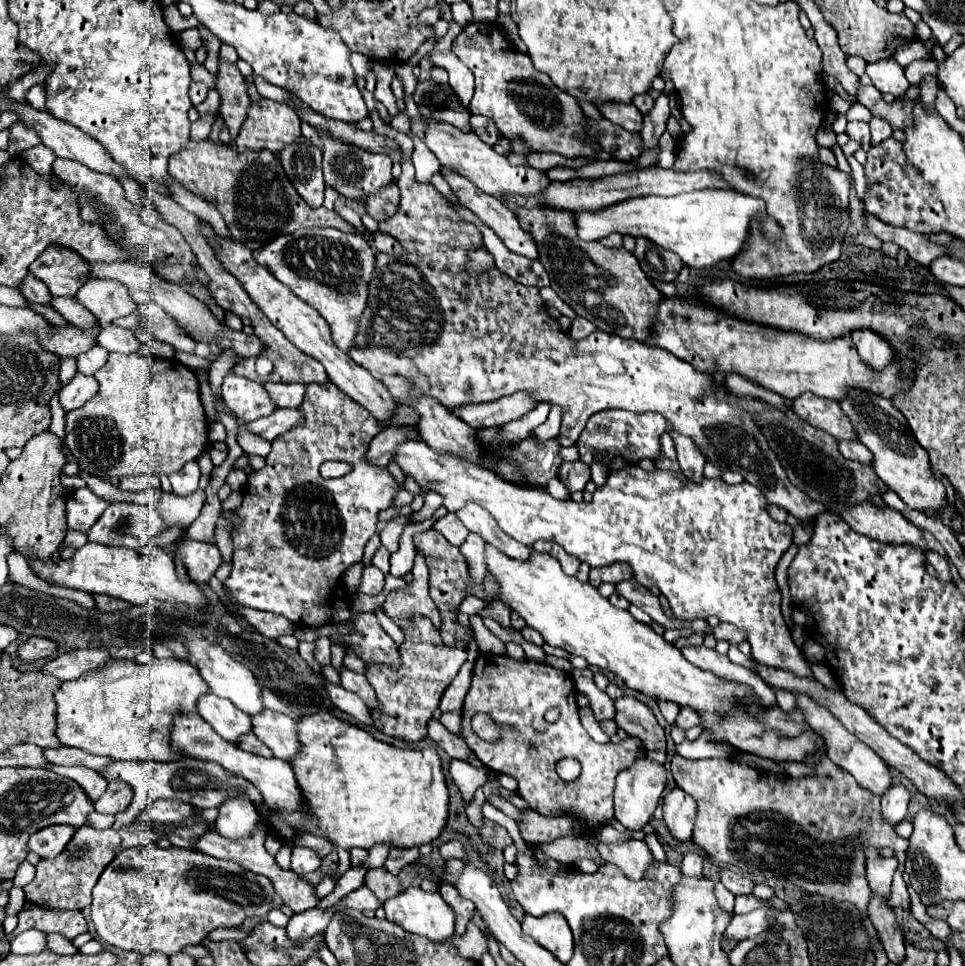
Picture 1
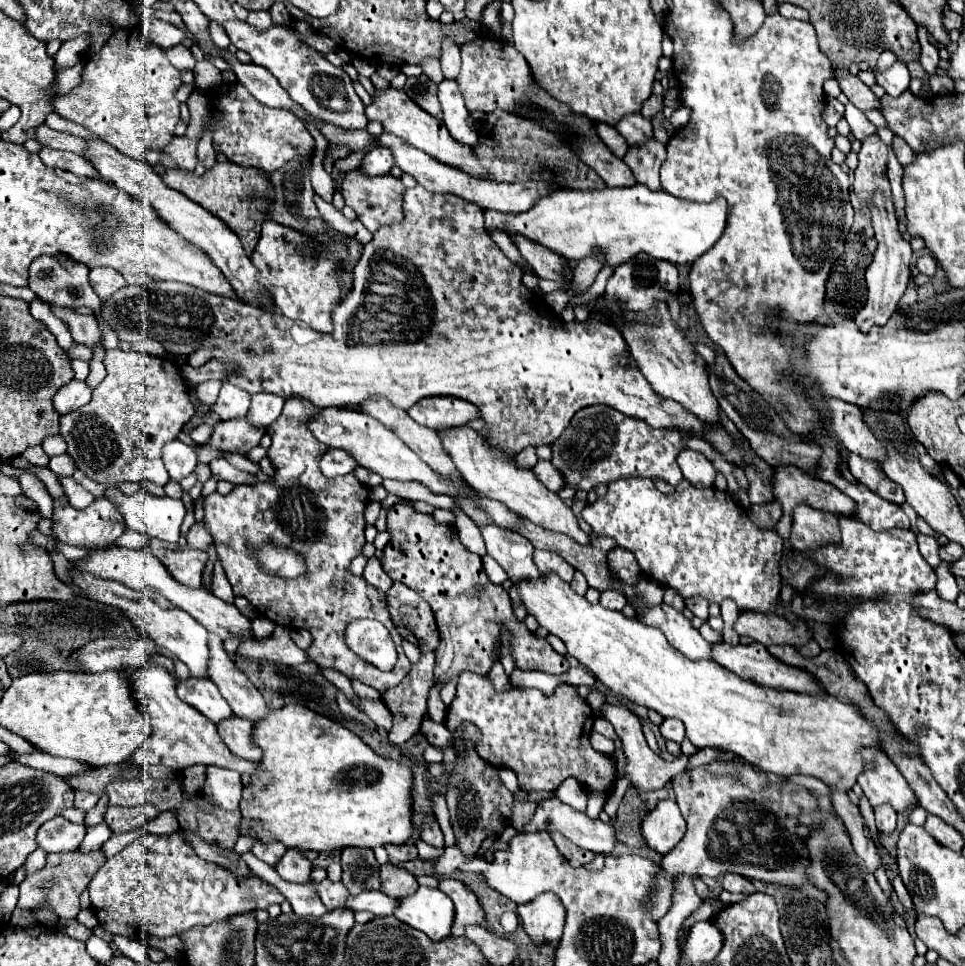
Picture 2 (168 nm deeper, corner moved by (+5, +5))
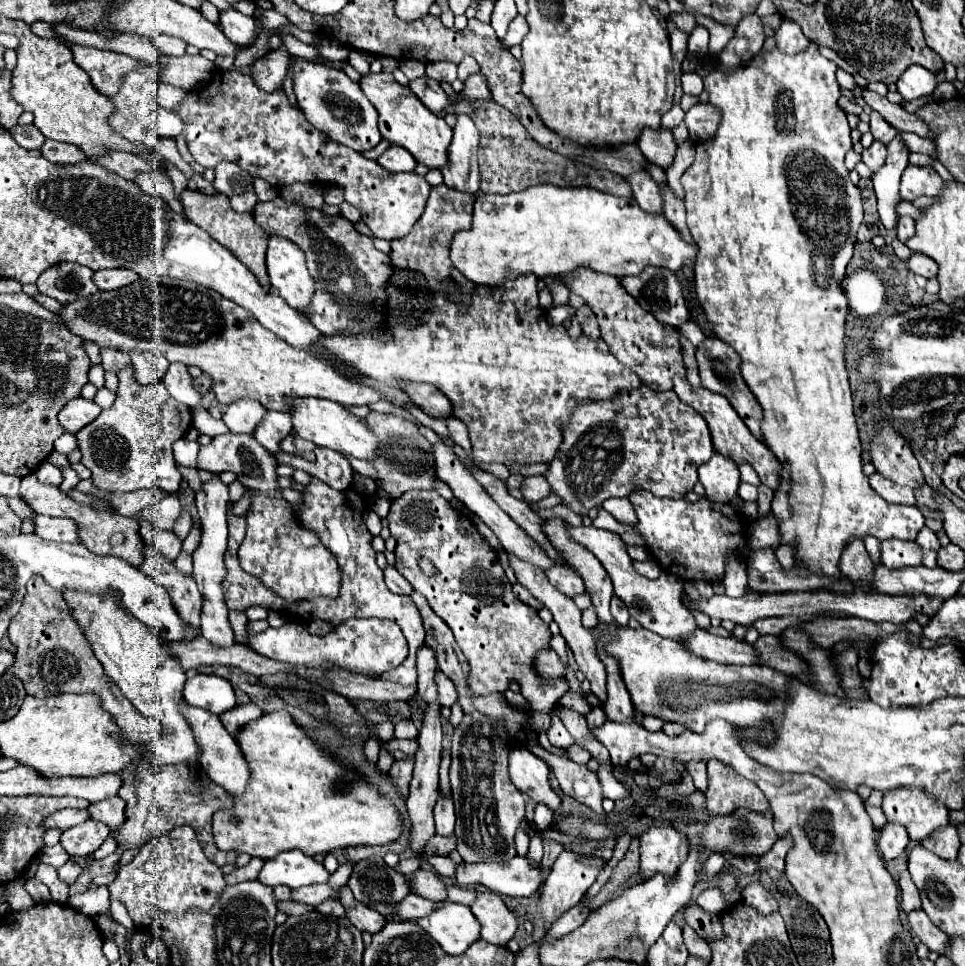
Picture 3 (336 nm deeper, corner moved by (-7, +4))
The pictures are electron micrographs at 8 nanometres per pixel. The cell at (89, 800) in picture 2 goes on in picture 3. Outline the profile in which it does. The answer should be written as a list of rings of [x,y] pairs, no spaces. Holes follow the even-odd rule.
[[[58,810],[50,816],[46,816],[46,820],[42,820],[42,828],[50,830],[50,828],[58,828],[60,832],[66,832],[68,828],[82,824],[84,820],[88,820],[88,810]]]

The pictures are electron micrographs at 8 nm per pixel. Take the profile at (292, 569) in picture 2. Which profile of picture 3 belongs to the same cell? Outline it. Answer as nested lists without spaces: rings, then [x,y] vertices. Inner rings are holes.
[[[224,434],[216,436],[210,448],[200,446],[198,458],[250,458],[250,472],[238,474],[238,482],[250,492],[250,508],[246,510],[246,538],[238,548],[238,560],[242,570],[254,574],[274,594],[286,602],[312,600],[318,596],[336,598],[340,592],[340,568],[328,548],[310,532],[298,524],[292,506],[282,498],[276,474],[276,458],[270,456],[254,436],[246,434]]]

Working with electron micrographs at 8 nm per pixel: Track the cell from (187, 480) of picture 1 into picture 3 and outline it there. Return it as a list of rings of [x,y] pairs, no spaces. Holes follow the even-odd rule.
[[[180,438],[174,442],[174,458],[182,466],[196,468],[196,458],[198,458],[198,442],[190,442],[186,438]]]

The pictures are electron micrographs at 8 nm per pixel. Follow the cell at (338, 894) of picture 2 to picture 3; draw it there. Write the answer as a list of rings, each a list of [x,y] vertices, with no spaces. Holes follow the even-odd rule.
[[[356,904],[356,908],[352,910],[346,910],[346,916],[348,920],[360,930],[360,932],[368,932],[368,934],[378,934],[384,924],[386,924],[386,918],[378,912],[374,912],[372,908],[366,908],[364,904]]]

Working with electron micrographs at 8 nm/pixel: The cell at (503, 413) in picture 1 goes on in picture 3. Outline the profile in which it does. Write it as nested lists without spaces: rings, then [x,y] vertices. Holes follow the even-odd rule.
[[[406,384],[406,394],[432,418],[452,416],[450,400],[432,384]]]

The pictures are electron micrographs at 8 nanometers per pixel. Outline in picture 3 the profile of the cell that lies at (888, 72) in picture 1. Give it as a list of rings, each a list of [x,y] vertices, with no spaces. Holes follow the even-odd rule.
[[[914,64],[914,66],[906,68],[906,72],[896,82],[896,86],[898,86],[898,92],[906,100],[916,100],[922,96],[930,96],[934,92],[934,88],[938,86],[938,78],[934,72],[928,72],[926,68]]]

